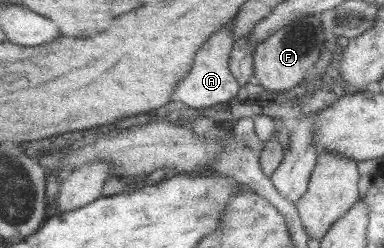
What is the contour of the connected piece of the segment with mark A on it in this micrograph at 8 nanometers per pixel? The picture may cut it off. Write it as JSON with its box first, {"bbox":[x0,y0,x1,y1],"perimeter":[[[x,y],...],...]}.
{"bbox":[177,18,242,108],"perimeter":[[[236,18],[227,22],[223,29],[211,34],[211,37],[202,45],[195,58],[191,74],[188,74],[177,88],[177,100],[192,108],[210,108],[210,106],[239,99],[242,86],[231,70],[231,54],[236,41],[235,21]]]}

